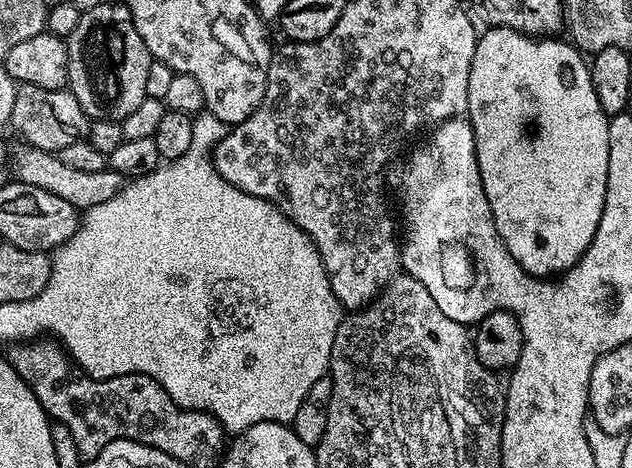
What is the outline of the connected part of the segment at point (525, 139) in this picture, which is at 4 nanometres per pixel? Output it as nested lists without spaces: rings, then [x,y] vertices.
[[[490,27],[478,37],[476,53],[472,57],[472,69],[468,73],[468,105],[466,115],[476,145],[476,161],[482,178],[482,188],[488,197],[488,205],[492,209],[492,217],[496,221],[496,229],[512,257],[528,272],[539,277],[554,277],[575,267],[578,259],[588,249],[594,239],[596,229],[600,225],[600,217],[604,209],[606,182],[608,181],[608,125],[610,119],[600,109],[600,101],[596,101],[596,89],[592,89],[592,77],[583,52],[573,42],[561,43],[558,37],[531,37],[521,35],[507,27]]]

